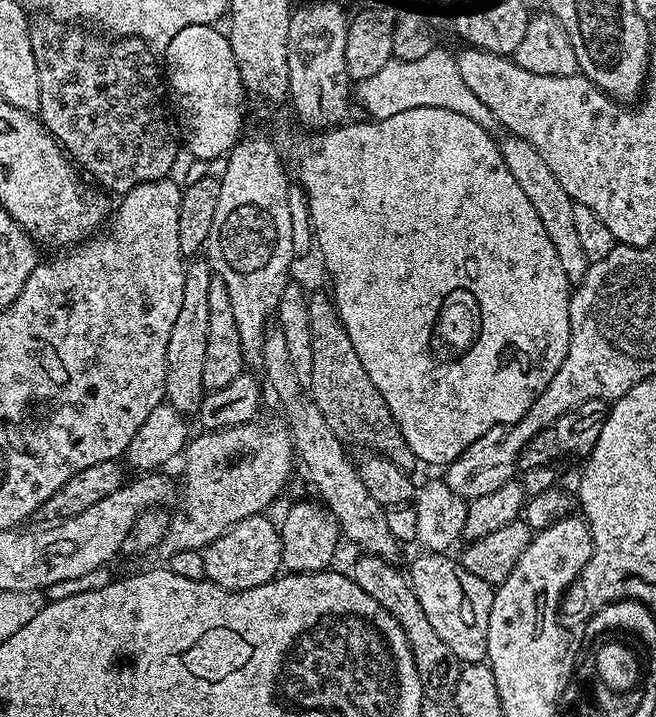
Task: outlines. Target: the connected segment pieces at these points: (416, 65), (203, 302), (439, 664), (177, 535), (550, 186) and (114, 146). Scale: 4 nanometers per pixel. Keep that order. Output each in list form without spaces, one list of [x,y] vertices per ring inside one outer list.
[[[434,46],[430,54],[425,54],[415,62],[393,59],[386,66],[382,66],[378,74],[355,85],[354,100],[355,103],[357,100],[368,111],[367,115],[374,120],[402,114],[402,110],[437,108],[454,110],[454,114],[462,114],[473,122],[478,122],[478,126],[491,133],[500,128],[498,118],[494,118],[494,114],[490,114],[490,109],[474,95],[474,90],[470,90],[470,86],[462,82],[462,74],[458,74],[455,55],[440,46]]]
[[[196,258],[185,267],[182,282],[182,310],[178,310],[178,318],[170,329],[170,343],[166,346],[166,382],[164,383],[164,400],[185,414],[196,414],[200,411],[200,403],[205,398],[202,370],[206,363],[206,333],[210,326],[209,291],[213,278],[213,270],[207,259]]]
[[[360,554],[357,557],[350,569],[352,580],[358,582],[358,586],[362,586],[362,590],[366,590],[366,594],[370,594],[370,598],[374,598],[374,602],[378,602],[378,606],[390,610],[390,614],[394,618],[398,618],[398,622],[410,642],[410,650],[414,654],[414,662],[416,669],[420,672],[420,679],[424,681],[425,685],[432,687],[433,684],[438,691],[444,692],[444,694],[451,693],[452,688],[456,685],[462,661],[456,657],[454,650],[450,650],[450,646],[446,646],[446,642],[442,642],[442,638],[438,638],[434,626],[430,626],[426,614],[422,614],[422,606],[414,594],[412,581],[403,571],[399,572],[396,569],[397,565],[393,561],[367,554]]]
[[[253,422],[251,424],[243,424],[237,428],[223,428],[217,432],[211,430],[201,431],[199,434],[201,436],[193,435],[189,439],[183,453],[182,461],[184,460],[184,488],[182,484],[182,495],[179,497],[178,505],[184,512],[171,513],[172,521],[170,526],[166,530],[164,535],[164,543],[162,545],[163,551],[165,553],[171,554],[173,552],[181,552],[187,548],[195,548],[197,550],[203,550],[210,542],[217,540],[221,534],[223,534],[225,528],[230,528],[232,525],[242,522],[246,518],[251,516],[259,516],[268,508],[276,499],[280,496],[280,491],[284,488],[284,483],[288,480],[288,475],[292,472],[292,460],[294,464],[294,449],[292,447],[292,438],[288,435],[287,427],[281,426],[280,428],[276,424],[260,424],[261,422]]]
[[[511,134],[505,135],[503,138],[505,140],[499,141],[500,153],[506,166],[510,169],[510,174],[514,174],[518,186],[522,186],[526,198],[530,198],[530,206],[534,206],[546,234],[550,234],[550,242],[554,242],[558,263],[561,264],[562,270],[566,270],[569,285],[579,284],[586,274],[590,261],[582,250],[582,242],[578,242],[578,230],[574,226],[574,201],[570,198],[570,194],[566,194],[566,190],[562,190],[562,186],[554,178],[554,174],[550,174],[550,166],[546,166],[546,162],[542,162],[542,154],[538,154],[538,150],[534,150],[534,146],[530,146],[530,142]]]
[[[47,14],[37,15],[29,23],[28,29],[30,47],[34,49],[34,66],[38,66],[38,115],[49,134],[60,141],[69,157],[81,169],[86,168],[96,178],[95,183],[109,193],[123,194],[134,190],[134,186],[139,184],[171,177],[172,167],[176,164],[178,136],[170,120],[168,125],[164,108],[160,105],[162,68],[158,63],[157,53],[156,56],[152,53],[155,51],[150,45],[137,36],[91,36],[90,33],[83,32],[88,31],[83,27],[55,20]]]

